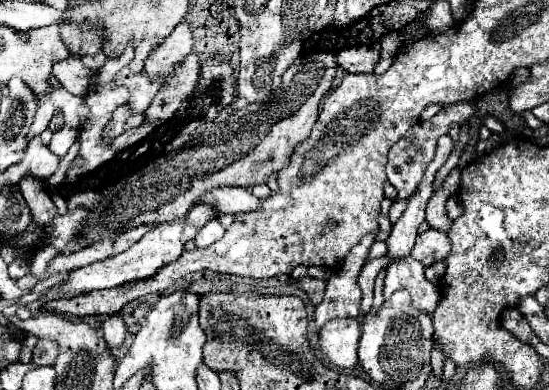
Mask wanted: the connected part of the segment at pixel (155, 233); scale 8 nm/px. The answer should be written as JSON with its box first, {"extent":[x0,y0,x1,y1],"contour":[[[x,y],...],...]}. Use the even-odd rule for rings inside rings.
{"extent":[44,203,216,299],"contour":[[[196,203],[182,219],[174,219],[170,223],[160,223],[156,225],[152,231],[148,231],[138,243],[134,243],[134,247],[126,249],[124,253],[80,267],[76,271],[70,273],[70,279],[64,285],[58,285],[54,289],[50,289],[44,299],[60,299],[60,297],[74,297],[78,295],[78,291],[82,293],[90,293],[96,289],[110,289],[110,287],[118,287],[122,283],[130,283],[130,281],[140,281],[140,279],[148,279],[150,275],[154,275],[160,267],[164,267],[166,263],[178,259],[184,251],[184,243],[194,239],[194,235],[216,217],[216,209],[212,205],[206,203]]]}

